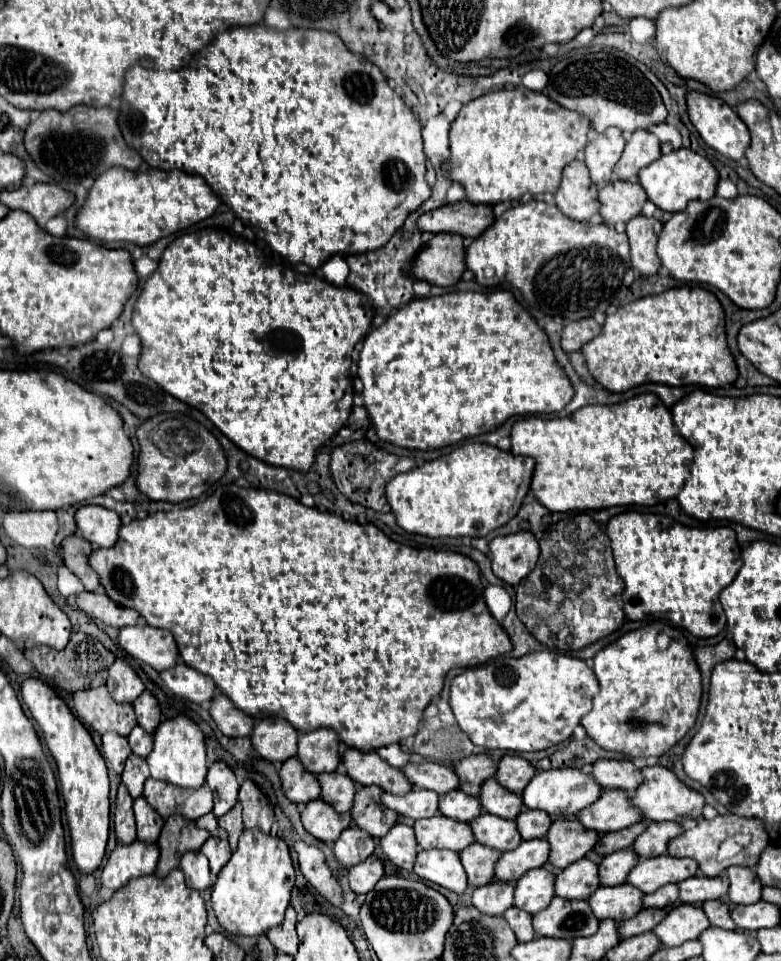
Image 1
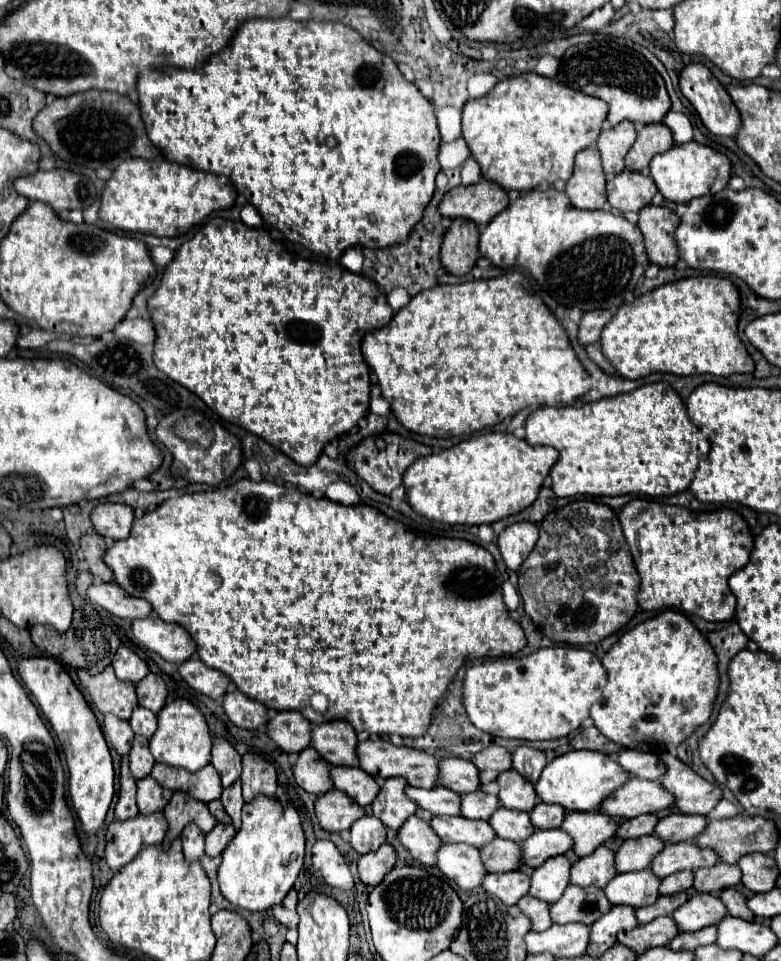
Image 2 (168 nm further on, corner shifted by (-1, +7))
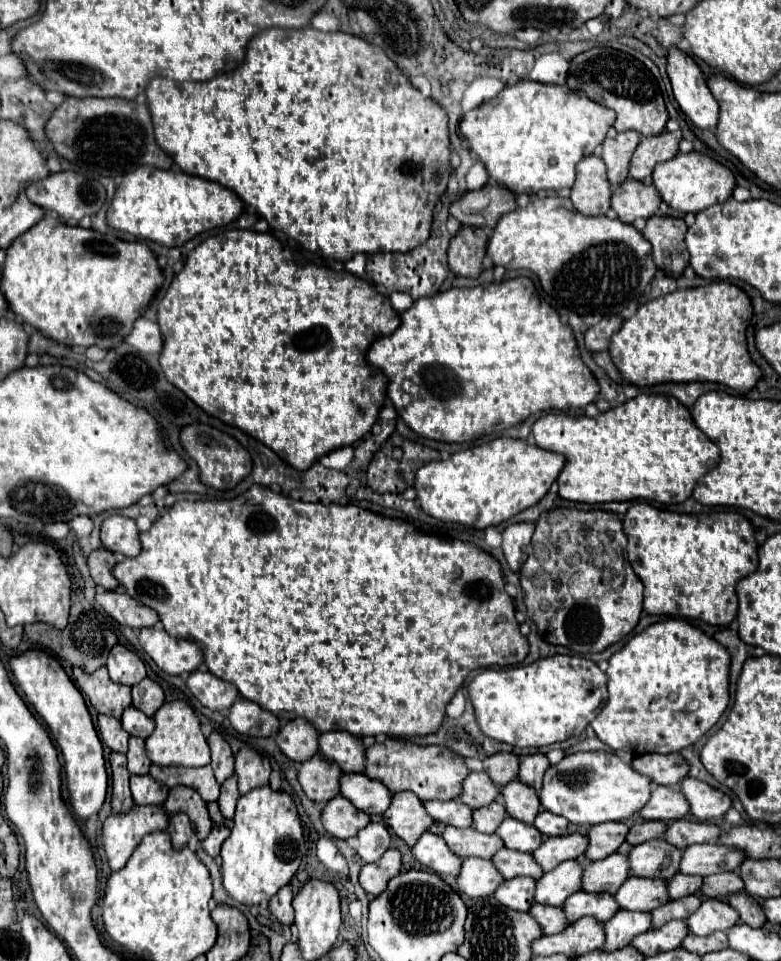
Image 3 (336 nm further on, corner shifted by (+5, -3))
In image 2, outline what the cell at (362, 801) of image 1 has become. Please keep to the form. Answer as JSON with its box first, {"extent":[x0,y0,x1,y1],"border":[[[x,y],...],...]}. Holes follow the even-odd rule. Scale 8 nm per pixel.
{"extent":[372,777,418,831],"border":[[[402,777],[388,779],[388,781],[382,785],[376,801],[372,803],[372,815],[380,817],[380,821],[382,821],[386,827],[396,829],[396,831],[398,831],[398,829],[406,823],[406,819],[408,819],[410,815],[414,815],[416,809],[418,809],[418,805],[416,805],[412,799],[408,799],[406,787],[408,787],[408,781],[404,781]]]}

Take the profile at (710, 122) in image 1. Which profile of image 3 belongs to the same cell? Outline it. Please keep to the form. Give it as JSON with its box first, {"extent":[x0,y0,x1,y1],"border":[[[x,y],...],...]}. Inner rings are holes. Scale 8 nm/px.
{"extent":[668,47,720,129],"border":[[[672,47],[668,53],[668,77],[672,83],[674,99],[686,117],[700,129],[714,129],[718,125],[720,107],[708,89],[708,83],[696,61]]]}

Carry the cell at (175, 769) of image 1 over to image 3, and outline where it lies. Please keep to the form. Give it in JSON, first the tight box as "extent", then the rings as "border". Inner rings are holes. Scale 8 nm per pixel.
{"extent":[146,701,210,767],"border":[[[184,701],[164,703],[154,715],[154,723],[156,723],[156,729],[146,739],[146,753],[154,765],[160,765],[160,767],[168,767],[168,765],[204,767],[210,763],[208,743],[200,731],[200,721],[190,705],[186,705]]]}

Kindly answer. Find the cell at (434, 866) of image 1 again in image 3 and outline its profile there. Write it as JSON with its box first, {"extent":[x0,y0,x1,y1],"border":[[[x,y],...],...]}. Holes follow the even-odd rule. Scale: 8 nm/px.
{"extent":[456,857,504,897],"border":[[[466,857],[462,859],[460,873],[456,877],[458,891],[466,897],[488,897],[504,881],[502,875],[494,869],[492,861]]]}

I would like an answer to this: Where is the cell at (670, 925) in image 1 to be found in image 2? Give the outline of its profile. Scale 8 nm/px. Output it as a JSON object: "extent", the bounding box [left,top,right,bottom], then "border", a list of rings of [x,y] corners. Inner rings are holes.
{"extent":[672,893,728,931],"border":[[[710,893],[694,895],[680,909],[676,909],[676,913],[672,913],[680,931],[698,931],[702,927],[716,925],[726,915],[728,915],[728,909],[722,903],[722,899]]]}

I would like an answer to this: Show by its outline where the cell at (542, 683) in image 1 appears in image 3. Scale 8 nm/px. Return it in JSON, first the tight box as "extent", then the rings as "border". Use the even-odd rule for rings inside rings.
{"extent":[468,655,606,747],"border":[[[554,655],[512,669],[486,669],[478,673],[468,695],[480,731],[512,747],[544,747],[580,735],[604,707],[606,673],[580,655]]]}

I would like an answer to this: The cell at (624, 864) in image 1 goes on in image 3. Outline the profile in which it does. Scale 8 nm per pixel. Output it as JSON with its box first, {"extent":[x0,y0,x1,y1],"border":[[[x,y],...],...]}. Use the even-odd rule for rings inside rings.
{"extent":[628,839,682,881],"border":[[[662,839],[640,843],[628,855],[630,875],[670,881],[678,871],[680,857],[682,851]]]}

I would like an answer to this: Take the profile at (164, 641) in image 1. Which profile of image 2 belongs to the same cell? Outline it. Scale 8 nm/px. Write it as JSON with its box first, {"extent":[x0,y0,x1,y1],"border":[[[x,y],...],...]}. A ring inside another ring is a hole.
{"extent":[132,615,196,663],"border":[[[156,615],[136,619],[132,623],[132,631],[140,643],[144,643],[148,649],[156,651],[170,663],[188,661],[196,653],[196,643],[184,627],[166,623]]]}

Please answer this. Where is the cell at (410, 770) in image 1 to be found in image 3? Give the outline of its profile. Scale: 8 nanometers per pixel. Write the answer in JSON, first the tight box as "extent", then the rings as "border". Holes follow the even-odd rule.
{"extent":[458,773,500,809],"border":[[[470,773],[462,783],[462,793],[458,795],[458,801],[466,803],[470,809],[480,809],[488,803],[492,803],[498,797],[500,789],[490,781],[490,777],[482,773]]]}

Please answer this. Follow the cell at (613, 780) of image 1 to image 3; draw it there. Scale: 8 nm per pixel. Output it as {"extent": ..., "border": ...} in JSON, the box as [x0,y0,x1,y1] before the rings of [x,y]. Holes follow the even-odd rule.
{"extent":[632,753,688,785],"border":[[[670,753],[670,755],[640,755],[632,763],[634,771],[646,775],[652,779],[656,785],[678,785],[682,777],[688,773],[688,763],[682,759],[680,753]]]}

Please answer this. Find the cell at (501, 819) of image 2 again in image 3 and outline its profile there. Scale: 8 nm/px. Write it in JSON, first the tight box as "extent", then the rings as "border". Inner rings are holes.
{"extent":[496,817,542,853],"border":[[[506,817],[504,823],[500,823],[500,827],[496,829],[496,833],[504,841],[505,847],[526,853],[532,853],[542,843],[542,833],[534,825],[516,821],[512,817]]]}

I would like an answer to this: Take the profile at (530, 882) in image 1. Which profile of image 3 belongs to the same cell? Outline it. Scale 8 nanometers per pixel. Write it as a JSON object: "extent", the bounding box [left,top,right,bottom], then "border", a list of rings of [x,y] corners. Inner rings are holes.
{"extent":[534,861,582,907],"border":[[[564,861],[556,869],[542,875],[542,879],[536,881],[534,901],[550,907],[562,907],[564,901],[580,891],[580,877],[582,867],[576,861]]]}

